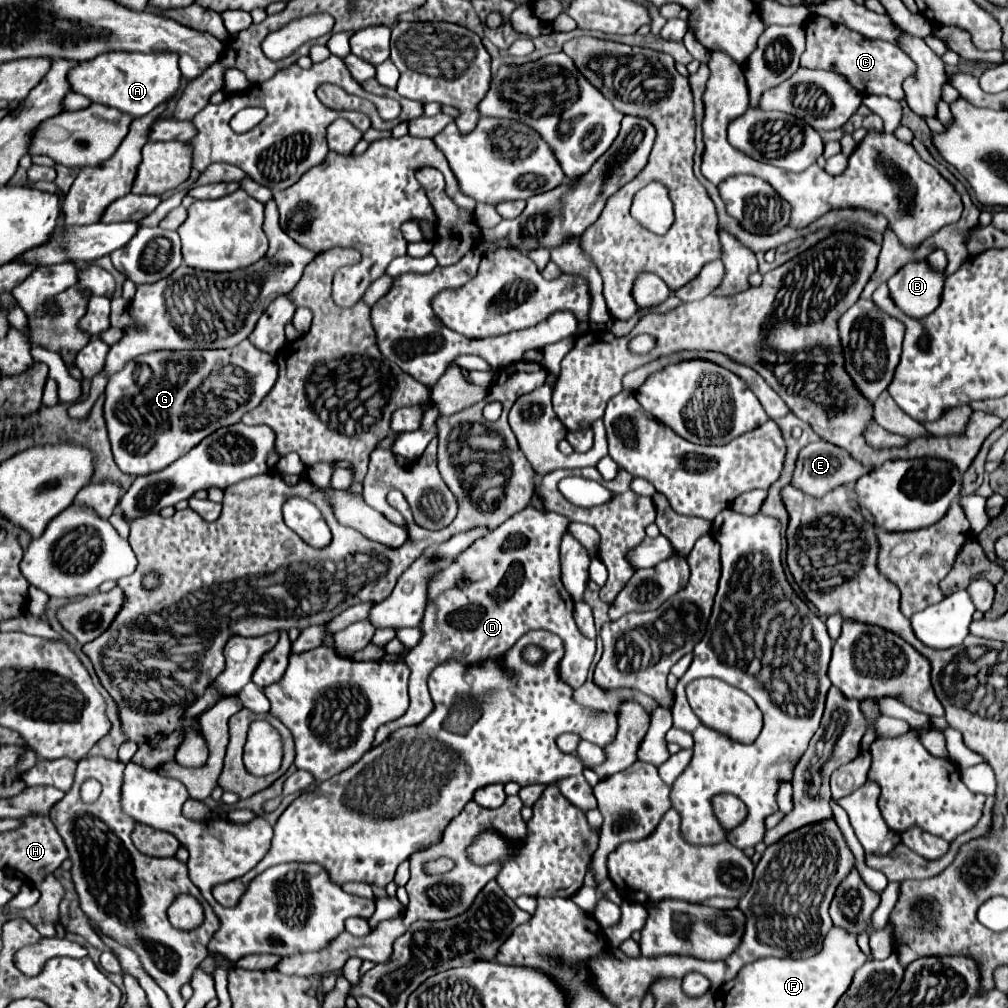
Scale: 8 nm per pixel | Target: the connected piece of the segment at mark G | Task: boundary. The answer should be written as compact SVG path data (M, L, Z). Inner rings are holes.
M247 339L243 343L239 343L237 347L233 349L193 349L193 351L155 351L155 353L147 353L143 357L137 357L133 361L129 361L125 365L123 371L115 373L109 383L107 383L107 389L105 389L105 421L107 421L107 429L109 429L109 439L111 439L111 449L113 449L113 455L115 455L115 463L119 465L119 469L127 475L133 475L133 477L139 477L139 475L149 475L149 473L155 473L155 471L161 471L165 467L169 467L173 461L177 461L179 457L183 457L189 449L193 449L201 439L205 439L207 435L211 435L213 431L217 431L219 427L229 427L233 423L239 423L241 417L245 413L249 413L251 409L255 409L263 397L273 389L277 381L277 363L275 363L275 357L265 353L265 351L259 351L255 345L251 345Z

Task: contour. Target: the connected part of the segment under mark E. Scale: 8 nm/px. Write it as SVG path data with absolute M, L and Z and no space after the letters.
M817 441L817 443L809 443L807 447L801 449L797 465L795 465L795 473L793 473L793 485L799 487L801 491L809 493L811 497L823 497L825 493L829 493L831 489L835 489L843 483L855 483L867 471L871 471L871 467L851 459L851 455L845 449L839 449L827 441Z

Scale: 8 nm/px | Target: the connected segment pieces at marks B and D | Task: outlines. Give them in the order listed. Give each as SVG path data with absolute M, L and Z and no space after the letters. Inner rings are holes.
M927 259L905 265L889 279L889 291L895 305L915 319L921 319L939 307L943 285L945 273L933 269Z
M525 507L525 511L519 511L511 519L507 519L503 525L493 529L487 537L475 541L467 551L463 551L459 557L455 557L447 569L437 573L431 583L429 583L429 605L423 617L423 639L419 641L417 647L413 647L405 655L405 663L411 669L409 677L409 697L411 705L407 713L387 725L381 725L375 743L383 743L393 731L405 725L419 725L433 709L433 701L427 691L427 677L435 669L435 665L447 661L447 659L457 659L467 665L473 665L483 659L497 659L501 657L513 643L527 631L531 629L547 629L557 633L563 643L565 643L565 657L561 661L561 679L571 685L573 689L581 687L587 679L587 671L591 667L593 655L595 655L595 641L587 639L581 635L581 631L575 625L573 619L573 599L565 591L561 583L561 565L559 565L559 545L563 539L563 533L567 531L569 519L565 515L553 513L553 511L539 511L535 507Z

